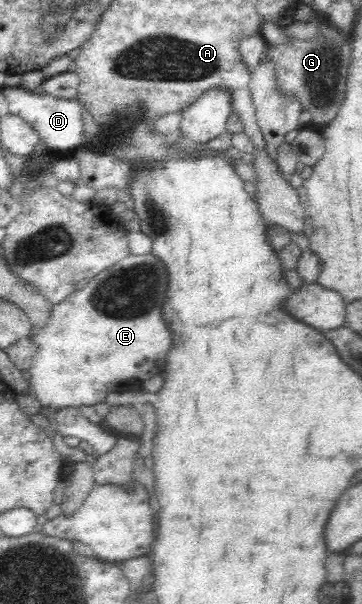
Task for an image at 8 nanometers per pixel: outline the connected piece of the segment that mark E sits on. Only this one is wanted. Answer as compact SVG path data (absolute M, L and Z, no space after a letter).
M132 253L123 258L120 262L109 266L100 274L97 274L85 287L78 289L62 304L53 306L50 318L44 328L39 329L33 327L29 337L37 345L37 351L32 360L32 364L27 372L29 382L34 387L36 398L40 401L42 407L50 407L55 410L66 407L78 406L92 406L101 402L105 402L106 397L110 392L124 392L124 391L139 391L142 392L142 383L153 376L160 375L163 366L166 362L166 354L170 351L172 346L172 333L166 327L166 323L162 321L162 306L166 301L166 267L162 265L162 261L158 257L154 257L152 253L143 255L134 255Z

